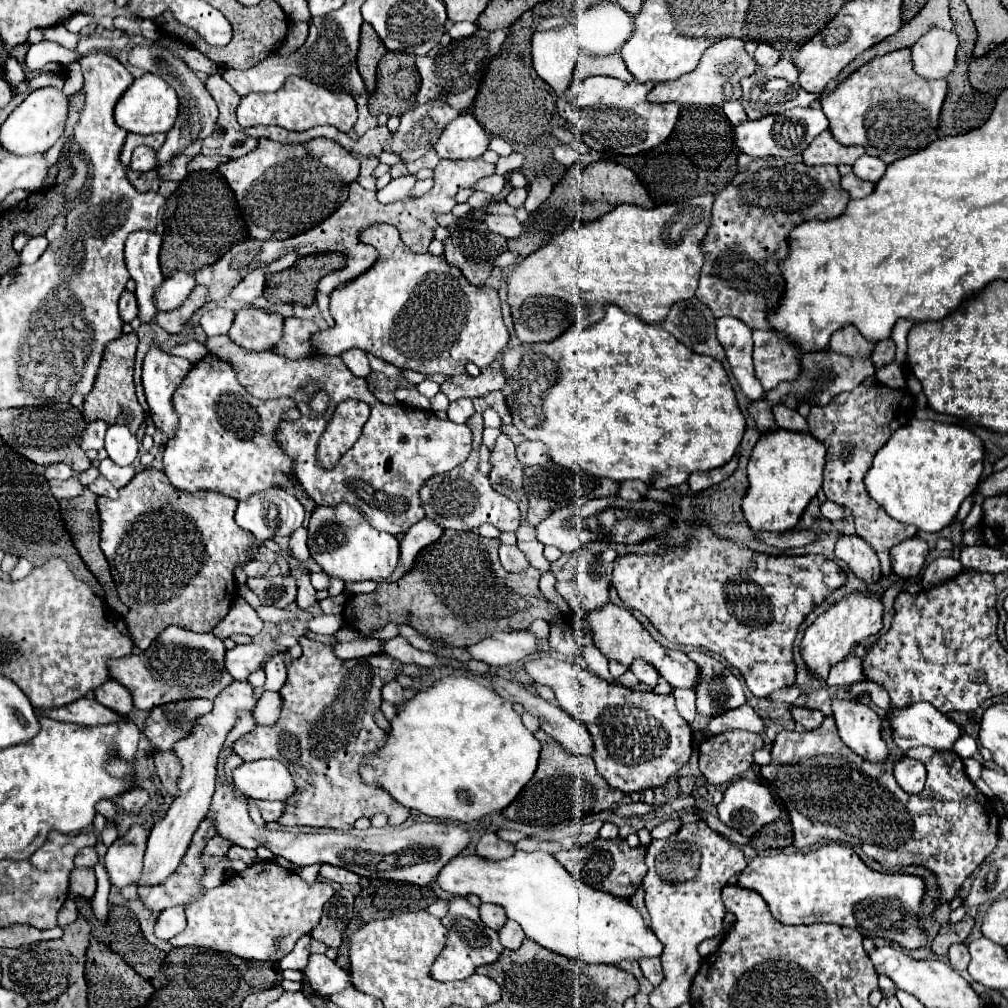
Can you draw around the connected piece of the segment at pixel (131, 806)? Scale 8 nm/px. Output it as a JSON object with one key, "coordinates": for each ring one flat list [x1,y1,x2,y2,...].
{"coordinates":[[133,788,133,790,127,790,127,794,121,794,117,798,117,806,121,806,123,810,127,812,141,812,143,806,149,804,149,794,147,790,143,788]]}

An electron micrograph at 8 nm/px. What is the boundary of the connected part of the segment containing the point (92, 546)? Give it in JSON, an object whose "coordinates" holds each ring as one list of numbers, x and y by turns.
{"coordinates":[[83,490,83,494,79,494,77,498,73,500,61,500,59,506,61,506,61,514,63,514,63,522,65,522,65,528,73,540,73,546,77,548,79,556,83,558,83,562,87,564,87,568,93,572,93,576,101,582,101,586,105,588,105,600,107,604,119,612,121,616,127,614,127,606,123,606,123,602,119,600,117,592,115,592,115,584,111,582,111,572,109,572,109,566,107,566,107,560,99,548,99,530,101,530,101,522,99,522,99,514,97,514,97,506,95,506,95,500,97,496,91,492,91,490]]}

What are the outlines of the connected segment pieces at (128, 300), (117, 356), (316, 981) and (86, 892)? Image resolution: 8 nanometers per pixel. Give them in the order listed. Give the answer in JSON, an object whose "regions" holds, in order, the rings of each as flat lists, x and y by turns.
{"regions":[[[123,290,121,298,119,298,119,314,125,322,131,322,137,314,139,314,139,306,137,306,137,298,133,292]],[[123,334,115,342,107,344,103,350,103,360,95,378,93,390,85,396,83,402,83,418,87,422,91,420,103,420,107,424,125,422,127,428,135,434,145,418,145,412,135,396,135,384,133,384,133,362,135,362,135,350,137,350,137,334]],[[311,954,309,962,303,970,303,976,305,976,305,982,309,982,309,986,313,988,313,992,317,996,325,996,325,998,351,986,349,972,341,970,325,954]],[[73,868,71,880,69,880,69,892,83,896,83,898,93,898,97,888,97,878,93,868]]]}

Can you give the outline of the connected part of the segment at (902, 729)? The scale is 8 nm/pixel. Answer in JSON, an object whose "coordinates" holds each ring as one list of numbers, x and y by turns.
{"coordinates":[[927,702,911,704,903,710,891,710,887,712,887,718,893,728,895,744,901,750,909,750,913,746,951,750,953,744,965,734,959,724]]}

